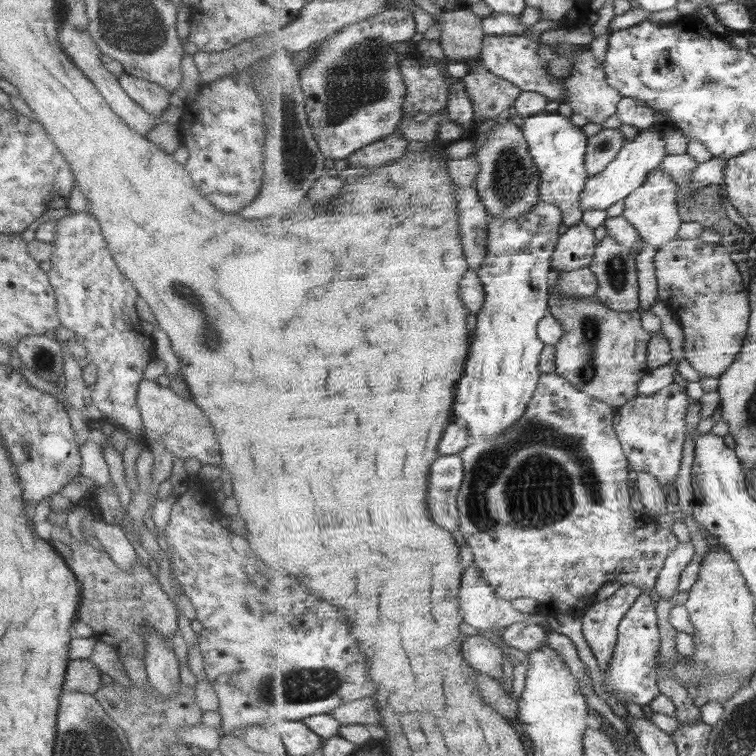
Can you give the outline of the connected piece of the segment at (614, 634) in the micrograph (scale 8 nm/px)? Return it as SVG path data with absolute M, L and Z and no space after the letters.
M625 584L625 586L619 587L609 598L603 601L596 601L582 617L585 639L587 639L587 643L591 646L591 649L593 649L595 657L593 665L596 669L599 687L602 687L602 683L604 683L604 676L606 676L613 659L613 654L616 652L621 620L623 620L625 614L631 610L633 604L637 602L637 599L643 593L644 591L641 586Z

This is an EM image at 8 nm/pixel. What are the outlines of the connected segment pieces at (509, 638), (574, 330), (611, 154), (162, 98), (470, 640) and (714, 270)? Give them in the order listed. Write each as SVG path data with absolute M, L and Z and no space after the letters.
M521 621L507 627L503 636L513 649L529 654L547 643L547 626Z
M551 290L549 301L551 314L565 329L565 336L556 346L557 372L581 391L612 407L625 406L637 397L641 379L650 375L647 346L653 338L645 330L641 314L610 310L598 302L596 295L567 298Z
M602 128L597 134L589 137L585 162L590 177L594 178L604 172L605 168L613 163L626 144L625 138L619 128Z
M125 72L119 75L118 83L123 92L133 102L153 117L157 117L170 105L170 92L159 86L159 84L131 76Z
M478 635L467 636L463 642L465 660L470 666L476 668L479 674L491 676L494 680L501 679L504 650L500 646Z
M701 238L680 240L659 248L655 257L659 299L669 304L682 320L685 359L702 377L718 379L743 350L748 335L752 302L743 286L743 276L722 244L707 244Z

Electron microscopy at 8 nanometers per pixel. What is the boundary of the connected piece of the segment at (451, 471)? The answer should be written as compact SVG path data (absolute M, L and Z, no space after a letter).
M460 454L440 456L432 464L429 476L429 511L437 516L437 524L455 532L461 530L459 491L464 483L464 460Z

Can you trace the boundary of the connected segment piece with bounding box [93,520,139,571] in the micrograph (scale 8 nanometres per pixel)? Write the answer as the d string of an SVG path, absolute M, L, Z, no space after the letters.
M97 520L93 523L93 537L99 541L115 565L123 571L129 571L133 563L139 562L121 526Z

